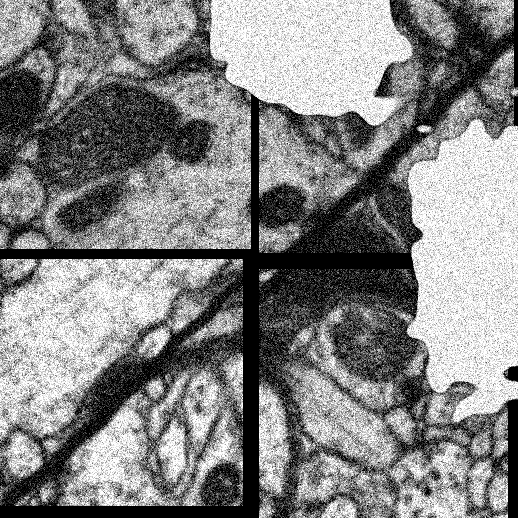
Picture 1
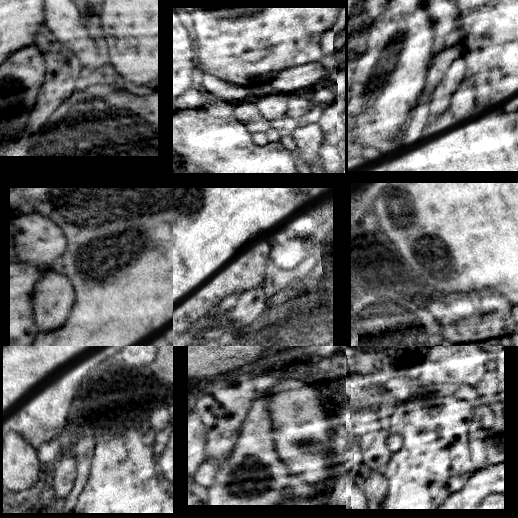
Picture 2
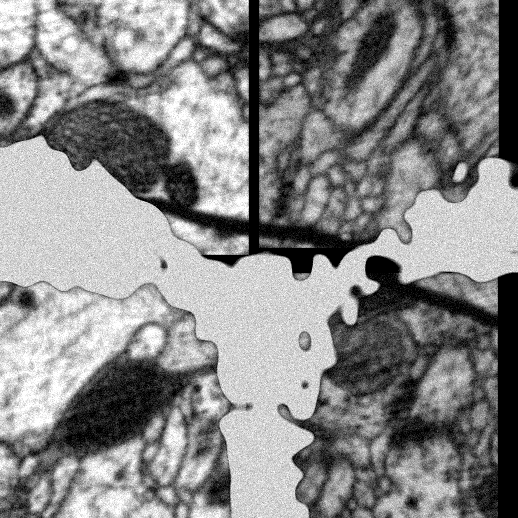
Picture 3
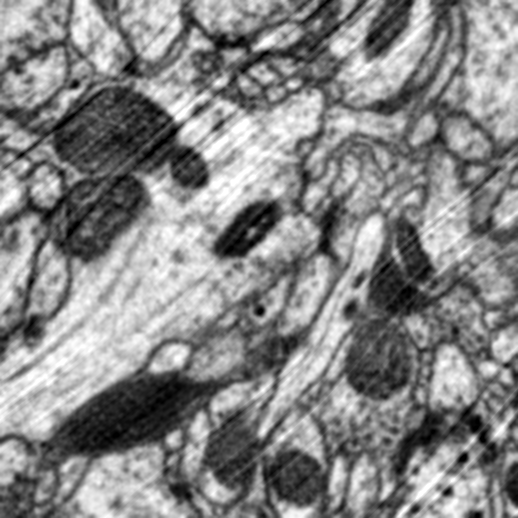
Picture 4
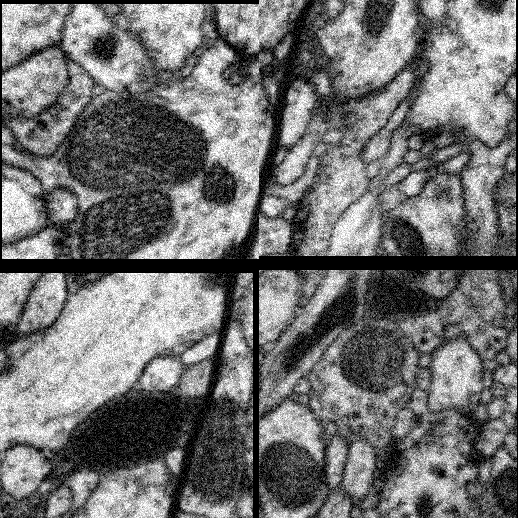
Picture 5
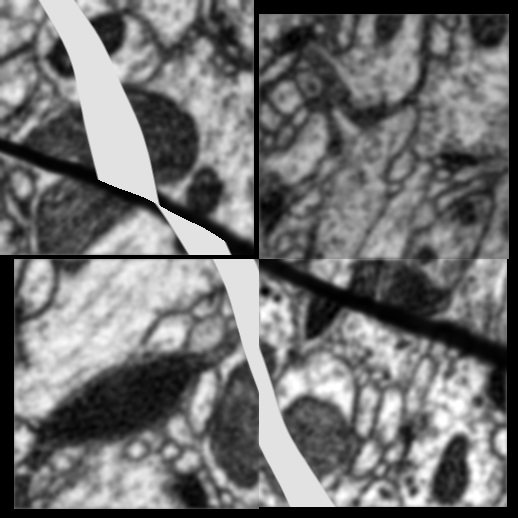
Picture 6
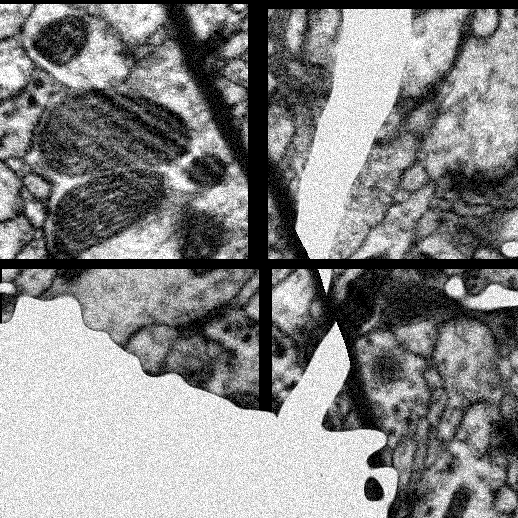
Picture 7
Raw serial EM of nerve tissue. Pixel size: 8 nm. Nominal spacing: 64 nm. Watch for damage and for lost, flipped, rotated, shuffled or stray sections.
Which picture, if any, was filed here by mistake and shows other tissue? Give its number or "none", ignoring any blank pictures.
none

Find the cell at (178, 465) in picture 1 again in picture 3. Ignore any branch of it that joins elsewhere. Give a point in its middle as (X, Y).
(166, 465)

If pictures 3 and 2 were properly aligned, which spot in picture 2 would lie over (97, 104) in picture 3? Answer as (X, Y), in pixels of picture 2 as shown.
(99, 101)

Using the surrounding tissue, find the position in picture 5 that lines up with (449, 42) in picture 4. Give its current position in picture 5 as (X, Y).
(423, 55)

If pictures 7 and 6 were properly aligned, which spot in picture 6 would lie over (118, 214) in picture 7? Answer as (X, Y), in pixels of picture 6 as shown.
(97, 215)

